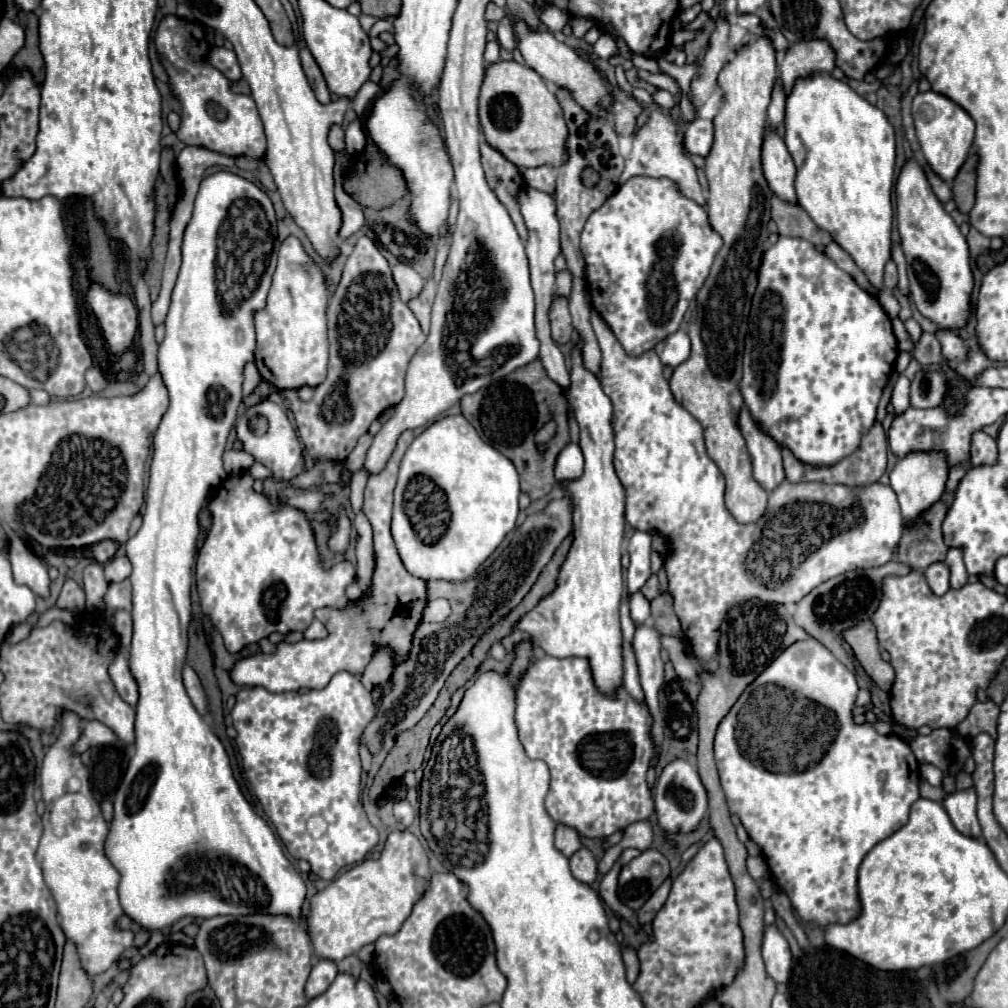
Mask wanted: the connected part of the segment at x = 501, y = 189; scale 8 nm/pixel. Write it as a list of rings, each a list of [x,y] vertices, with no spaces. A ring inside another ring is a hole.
[[[485,141],[481,143],[481,165],[485,169],[485,177],[491,185],[491,189],[497,193],[499,201],[507,207],[507,211],[517,227],[517,233],[521,235],[521,239],[525,239],[525,235],[527,235],[525,223],[521,219],[521,213],[519,213],[519,207],[515,201],[517,191],[523,187],[521,171],[511,161],[507,161],[495,147],[491,147]]]

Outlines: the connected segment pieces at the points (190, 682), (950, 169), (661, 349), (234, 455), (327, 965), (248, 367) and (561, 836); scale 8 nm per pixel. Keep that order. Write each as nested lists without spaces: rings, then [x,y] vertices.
[[[185,663],[185,667],[183,667],[183,685],[185,685],[187,695],[189,695],[189,699],[193,701],[195,709],[197,709],[201,715],[205,715],[205,713],[207,713],[205,691],[203,691],[203,687],[201,687],[201,681],[199,681],[197,673],[195,673],[193,667],[187,665],[187,663]]]
[[[925,91],[917,93],[917,97],[913,99],[913,119],[925,161],[941,179],[953,181],[959,167],[967,159],[975,137],[975,123],[971,115],[963,107],[953,103],[949,97],[935,91]]]
[[[683,329],[669,335],[669,339],[657,343],[657,347],[655,347],[655,353],[659,355],[661,363],[669,365],[673,369],[677,365],[681,365],[685,359],[689,359],[689,351],[691,351],[691,343],[689,343],[689,337]]]
[[[225,451],[223,453],[223,467],[229,475],[237,473],[237,471],[247,471],[253,463],[255,463],[253,455],[249,455],[245,451]]]
[[[327,959],[317,961],[311,969],[311,975],[309,975],[307,985],[305,985],[307,999],[313,999],[313,997],[325,993],[335,977],[337,977],[337,965],[333,961],[327,961]]]
[[[253,361],[245,363],[245,369],[243,369],[243,391],[245,391],[245,395],[249,395],[257,387],[259,381],[261,381],[261,375],[259,375],[255,363]]]
[[[557,825],[557,831],[555,831],[555,847],[557,847],[565,857],[571,857],[575,851],[581,849],[581,839],[579,839],[577,831],[573,831],[571,827],[561,827],[561,825]]]

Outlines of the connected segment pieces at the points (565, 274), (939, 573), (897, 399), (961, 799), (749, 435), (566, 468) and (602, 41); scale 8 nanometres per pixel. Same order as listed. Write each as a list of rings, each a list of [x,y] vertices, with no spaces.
[[[561,271],[557,273],[557,281],[555,281],[555,295],[557,297],[569,297],[569,271]]]
[[[933,563],[933,567],[927,567],[925,579],[935,595],[945,595],[949,591],[949,569],[945,563]]]
[[[900,374],[891,391],[891,405],[895,407],[895,413],[901,413],[909,407],[909,387],[911,387],[909,379]]]
[[[975,787],[953,791],[953,793],[945,795],[945,799],[941,803],[947,809],[953,825],[963,835],[981,839],[981,827],[979,827],[979,821],[977,821],[977,793],[975,793]]]
[[[745,407],[739,413],[739,429],[747,443],[747,451],[749,451],[751,465],[753,465],[753,477],[767,493],[773,493],[785,481],[779,445],[773,439],[769,439],[753,423],[753,419]]]
[[[567,445],[555,463],[555,477],[557,479],[575,479],[583,471],[583,455],[577,445]]]
[[[602,33],[593,45],[593,55],[599,59],[611,59],[613,55],[619,55],[619,47],[609,35]]]

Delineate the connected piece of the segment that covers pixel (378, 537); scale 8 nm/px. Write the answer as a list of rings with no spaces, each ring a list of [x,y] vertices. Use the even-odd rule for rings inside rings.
[[[405,431],[397,441],[397,447],[379,475],[369,477],[365,487],[365,503],[363,513],[367,515],[373,527],[373,549],[375,549],[375,571],[371,579],[369,591],[357,599],[347,603],[343,609],[323,607],[315,611],[315,617],[325,623],[329,635],[321,641],[299,641],[299,643],[279,643],[273,655],[253,655],[241,659],[233,671],[231,679],[237,685],[257,685],[265,687],[273,693],[297,691],[297,689],[323,689],[331,677],[339,671],[349,671],[353,675],[361,675],[371,661],[373,653],[381,647],[391,649],[393,665],[401,665],[407,661],[413,635],[417,625],[423,619],[423,611],[427,607],[427,583],[419,577],[413,577],[401,563],[401,557],[395,549],[391,537],[391,507],[393,507],[393,489],[397,481],[399,463],[413,441],[413,431]]]

